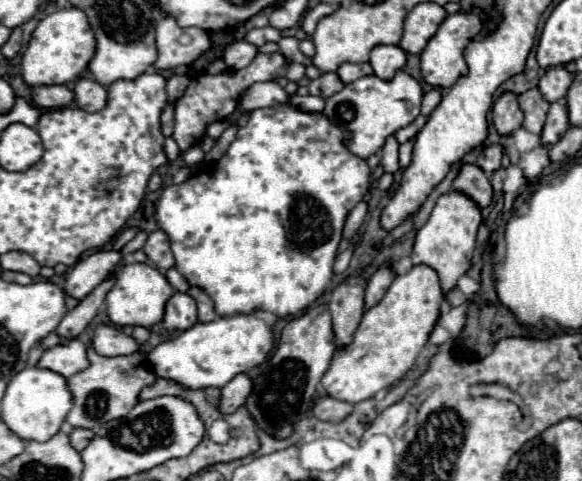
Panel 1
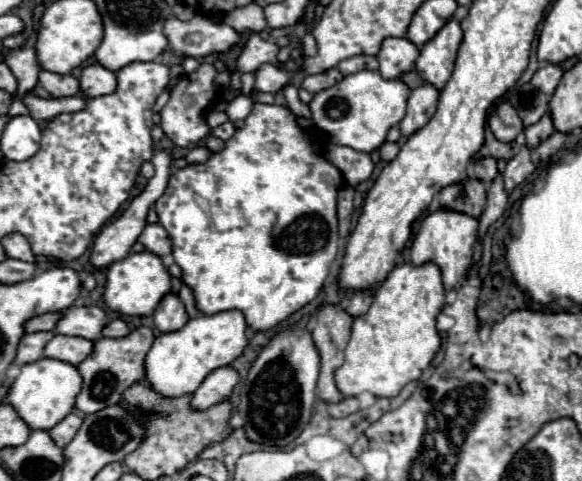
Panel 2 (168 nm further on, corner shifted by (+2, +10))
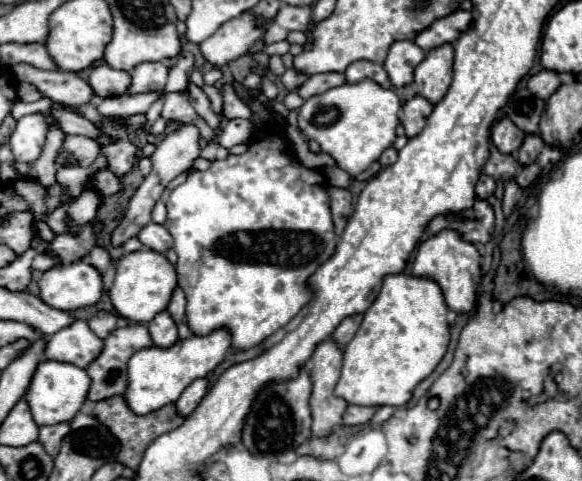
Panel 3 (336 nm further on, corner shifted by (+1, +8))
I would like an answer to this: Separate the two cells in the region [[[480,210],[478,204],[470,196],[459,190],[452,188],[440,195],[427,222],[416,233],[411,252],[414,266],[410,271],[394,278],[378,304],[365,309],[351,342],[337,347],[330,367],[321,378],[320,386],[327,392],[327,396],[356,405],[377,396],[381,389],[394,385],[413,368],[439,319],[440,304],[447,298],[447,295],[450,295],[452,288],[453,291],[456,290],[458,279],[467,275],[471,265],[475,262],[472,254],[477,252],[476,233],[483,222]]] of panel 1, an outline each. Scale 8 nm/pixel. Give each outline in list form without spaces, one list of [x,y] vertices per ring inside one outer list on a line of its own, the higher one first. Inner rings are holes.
[[[452,188],[440,195],[427,222],[416,233],[411,252],[412,262],[414,265],[424,264],[436,270],[441,288],[447,295],[450,295],[452,288],[453,291],[456,290],[458,279],[467,275],[475,262],[472,254],[477,252],[476,233],[483,222],[480,210],[470,196]]]
[[[417,264],[405,274],[396,276],[382,300],[365,309],[351,342],[337,347],[330,367],[321,378],[320,386],[327,396],[356,405],[402,379],[428,343],[439,319],[440,304],[446,298],[438,273],[430,266]]]

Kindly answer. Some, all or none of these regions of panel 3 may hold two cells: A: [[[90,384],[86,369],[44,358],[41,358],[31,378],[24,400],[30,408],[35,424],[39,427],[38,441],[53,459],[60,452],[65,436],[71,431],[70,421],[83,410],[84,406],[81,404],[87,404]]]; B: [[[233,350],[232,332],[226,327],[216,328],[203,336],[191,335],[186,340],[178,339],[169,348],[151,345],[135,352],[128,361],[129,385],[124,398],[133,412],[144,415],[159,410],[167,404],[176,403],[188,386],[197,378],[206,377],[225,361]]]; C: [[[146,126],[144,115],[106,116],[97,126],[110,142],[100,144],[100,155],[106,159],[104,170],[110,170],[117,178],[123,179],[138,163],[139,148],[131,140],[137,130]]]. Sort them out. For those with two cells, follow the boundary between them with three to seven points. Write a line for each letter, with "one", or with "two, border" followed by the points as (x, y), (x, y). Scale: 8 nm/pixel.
A: two, border (69, 422), (61, 421), (39, 427)
B: one
C: one

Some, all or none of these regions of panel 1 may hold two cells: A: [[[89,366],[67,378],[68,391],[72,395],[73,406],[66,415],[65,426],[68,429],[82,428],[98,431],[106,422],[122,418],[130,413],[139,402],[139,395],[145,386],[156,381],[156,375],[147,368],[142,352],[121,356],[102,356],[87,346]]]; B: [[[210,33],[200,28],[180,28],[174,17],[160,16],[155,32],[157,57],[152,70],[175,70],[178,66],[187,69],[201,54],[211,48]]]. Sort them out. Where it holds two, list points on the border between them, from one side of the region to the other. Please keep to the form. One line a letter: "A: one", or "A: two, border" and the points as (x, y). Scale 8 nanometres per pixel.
A: one
B: one

